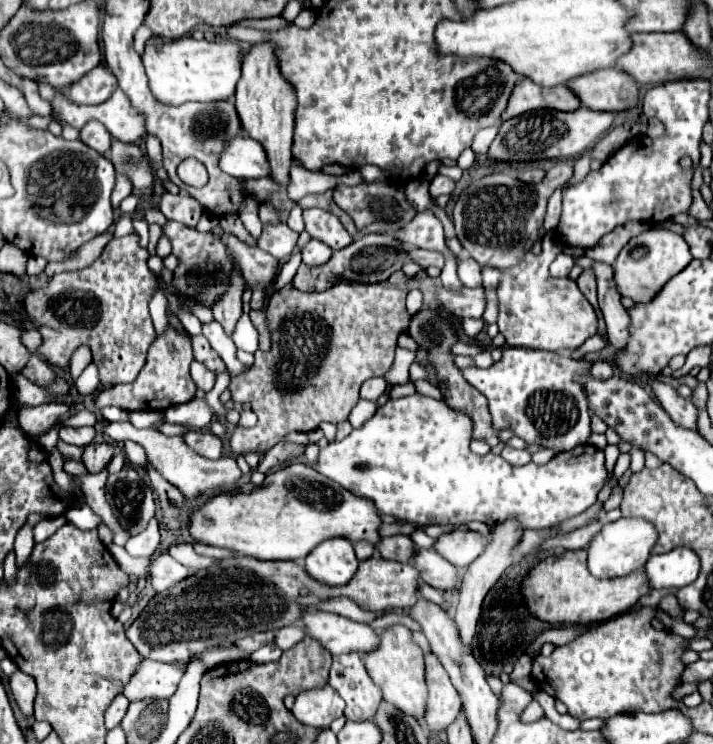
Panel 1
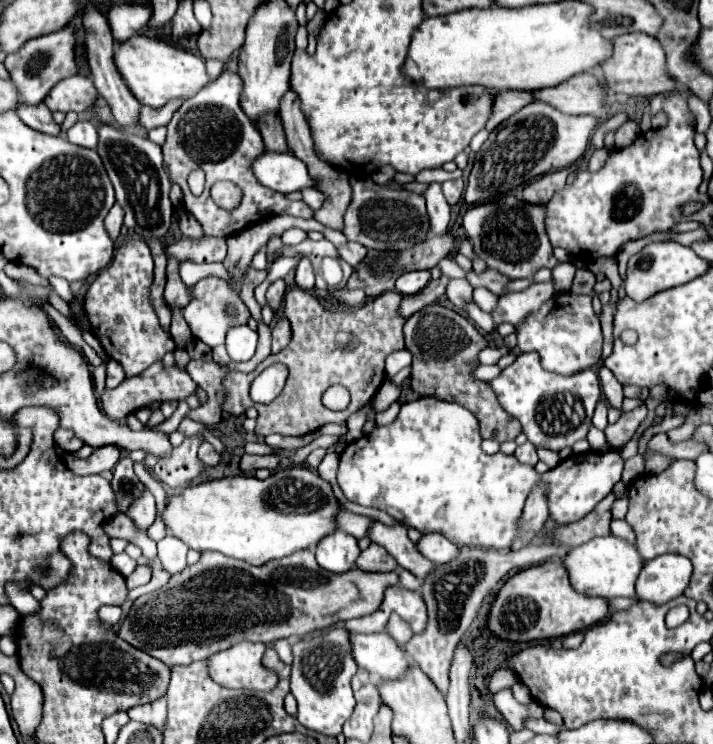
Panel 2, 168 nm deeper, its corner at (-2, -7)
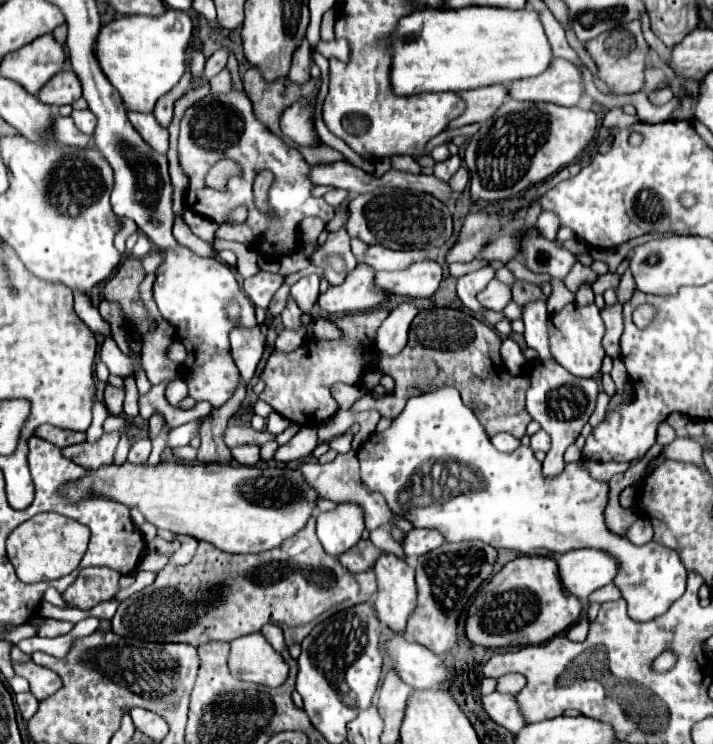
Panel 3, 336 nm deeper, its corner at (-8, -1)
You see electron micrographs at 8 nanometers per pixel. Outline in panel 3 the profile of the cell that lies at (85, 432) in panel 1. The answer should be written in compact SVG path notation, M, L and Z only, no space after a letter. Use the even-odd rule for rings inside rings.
M44 424L44 426L38 426L38 430L34 432L38 438L44 438L48 442L52 442L54 446L58 448L66 448L66 446L72 446L72 444L80 444L86 440L86 434L84 432L74 432L74 430L62 430L62 428L56 428L56 426L50 426L50 424Z

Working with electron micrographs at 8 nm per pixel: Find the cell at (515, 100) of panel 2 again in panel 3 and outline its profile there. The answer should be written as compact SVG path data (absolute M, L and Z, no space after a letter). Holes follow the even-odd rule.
M502 84L458 92L458 96L466 102L466 110L462 112L462 116L450 122L449 129L460 128L474 122L486 122L500 108L500 104L508 98L506 86Z

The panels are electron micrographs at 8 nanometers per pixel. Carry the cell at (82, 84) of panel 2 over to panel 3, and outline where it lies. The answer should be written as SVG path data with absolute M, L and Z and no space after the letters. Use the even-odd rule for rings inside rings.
M72 70L58 72L54 78L50 78L50 82L46 82L42 92L38 92L38 100L50 106L72 104L80 96L82 96L82 86Z

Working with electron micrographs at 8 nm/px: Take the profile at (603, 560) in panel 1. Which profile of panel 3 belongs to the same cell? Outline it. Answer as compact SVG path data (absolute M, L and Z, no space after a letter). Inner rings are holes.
M570 550L558 558L558 574L570 594L586 600L594 590L614 580L618 562L600 550Z

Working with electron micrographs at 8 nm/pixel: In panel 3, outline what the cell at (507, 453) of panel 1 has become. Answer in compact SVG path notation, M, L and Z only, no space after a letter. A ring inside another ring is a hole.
M544 430L536 432L536 434L530 438L530 448L532 448L532 450L544 450L544 452L548 452L548 450L550 450L550 436L548 436Z

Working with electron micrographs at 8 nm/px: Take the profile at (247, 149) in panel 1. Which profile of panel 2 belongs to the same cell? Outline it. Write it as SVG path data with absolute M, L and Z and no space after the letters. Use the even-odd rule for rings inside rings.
M262 152L252 162L252 174L256 180L276 192L288 194L306 186L314 186L306 164L290 152Z

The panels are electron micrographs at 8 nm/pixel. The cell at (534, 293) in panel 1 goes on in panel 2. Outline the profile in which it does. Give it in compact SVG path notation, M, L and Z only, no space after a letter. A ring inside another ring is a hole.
M556 294L542 304L538 312L528 314L516 324L516 338L520 352L538 352L546 370L558 374L576 374L580 370L600 364L602 358L602 330L600 320L592 310L592 296L584 294Z

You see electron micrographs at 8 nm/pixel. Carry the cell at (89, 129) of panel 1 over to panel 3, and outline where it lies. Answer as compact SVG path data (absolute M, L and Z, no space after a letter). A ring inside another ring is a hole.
M72 110L72 120L74 124L78 126L80 132L84 134L94 134L94 128L96 128L96 118L90 110Z

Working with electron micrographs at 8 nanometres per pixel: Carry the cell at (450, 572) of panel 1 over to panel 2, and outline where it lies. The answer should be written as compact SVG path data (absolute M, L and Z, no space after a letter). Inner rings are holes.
M376 522L370 530L370 540L382 544L388 550L388 554L392 554L404 570L412 572L420 580L424 580L424 576L428 576L428 572L432 572L432 568L434 568L434 564L428 562L428 558L424 558L420 554L416 544L410 542L410 538L406 536L406 526L402 526L402 524L384 526L384 524Z

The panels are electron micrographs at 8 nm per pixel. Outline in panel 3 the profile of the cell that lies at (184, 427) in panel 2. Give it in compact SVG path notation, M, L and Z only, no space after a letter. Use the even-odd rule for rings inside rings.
M108 416L108 418L104 420L102 428L104 428L106 432L112 432L112 430L122 430L122 428L126 428L126 418L124 418L124 416Z

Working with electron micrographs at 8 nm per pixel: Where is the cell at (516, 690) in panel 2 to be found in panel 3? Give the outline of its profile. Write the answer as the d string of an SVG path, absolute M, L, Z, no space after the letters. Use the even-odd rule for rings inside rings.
M506 674L496 680L496 692L500 694L518 694L526 684L526 678L522 674Z

